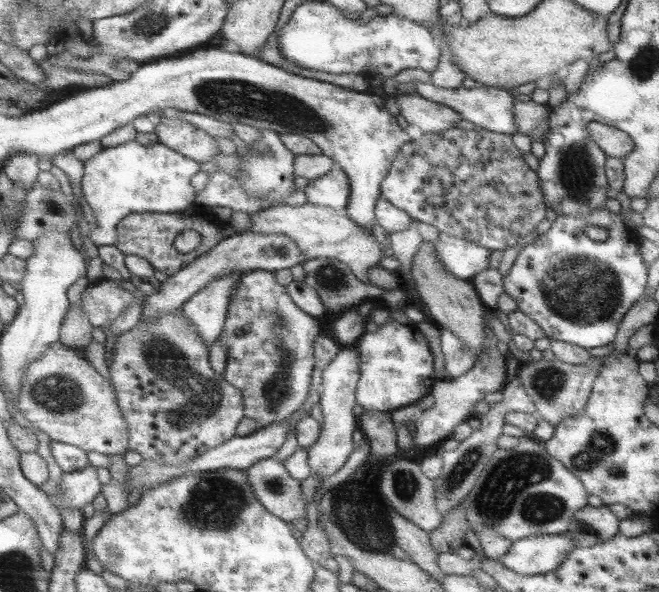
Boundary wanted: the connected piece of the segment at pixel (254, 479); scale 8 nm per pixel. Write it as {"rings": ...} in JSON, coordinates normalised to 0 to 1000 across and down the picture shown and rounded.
{"rings":[[[408,774],[381,787],[375,797],[376,821],[405,861],[442,885],[467,878],[457,814],[436,796],[429,779]]]}

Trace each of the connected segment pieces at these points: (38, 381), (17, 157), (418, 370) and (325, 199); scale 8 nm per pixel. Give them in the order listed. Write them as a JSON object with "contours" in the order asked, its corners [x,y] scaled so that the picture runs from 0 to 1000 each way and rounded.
{"contours":[[[[93,576],[77,583],[44,617],[27,688],[41,711],[80,745],[121,755],[132,765],[188,769],[197,760],[196,716],[182,693],[179,660],[129,601]]],[[[32,258],[20,260],[14,272],[8,274],[5,285],[9,296],[21,313],[29,313],[47,319],[59,311],[61,272],[64,265],[56,258]]],[[[593,539],[590,546],[577,549],[563,563],[555,561],[545,574],[548,591],[548,642],[542,654],[543,682],[558,696],[592,696],[610,688],[630,684],[642,669],[656,664],[663,645],[662,605],[656,586],[643,564],[633,556],[633,549],[616,549]]],[[[510,275],[499,294],[469,306],[460,324],[469,345],[524,356],[533,336],[534,314],[530,296]]]]}

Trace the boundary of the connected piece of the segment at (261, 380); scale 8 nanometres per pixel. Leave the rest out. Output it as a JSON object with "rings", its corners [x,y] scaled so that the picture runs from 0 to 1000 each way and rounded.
{"rings":[[[417,456],[370,461],[369,473],[357,483],[346,529],[341,554],[332,568],[335,583],[347,593],[341,640],[366,659],[372,672],[373,703],[390,709],[395,721],[436,711],[445,696],[466,679],[478,625],[481,573],[498,559],[498,544],[457,524],[436,485],[420,476]]]}

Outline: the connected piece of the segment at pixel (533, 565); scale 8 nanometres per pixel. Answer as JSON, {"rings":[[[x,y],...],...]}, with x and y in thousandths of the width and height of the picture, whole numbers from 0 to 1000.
{"rings":[[[854,900],[815,907],[806,905],[778,916],[771,934],[760,941],[757,948],[769,963],[778,963],[785,970],[803,970],[803,973],[827,970],[827,966],[842,963],[869,926],[866,912]]]}

